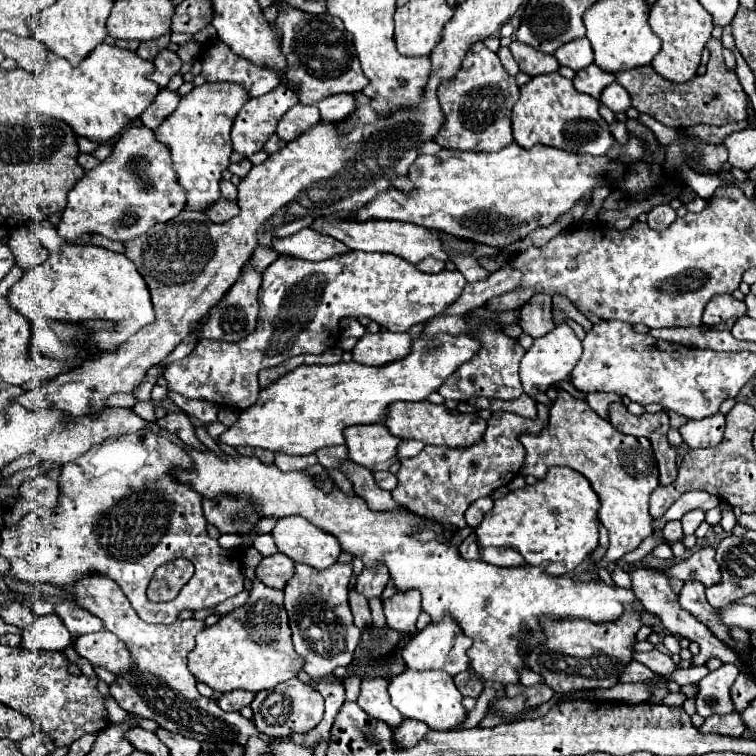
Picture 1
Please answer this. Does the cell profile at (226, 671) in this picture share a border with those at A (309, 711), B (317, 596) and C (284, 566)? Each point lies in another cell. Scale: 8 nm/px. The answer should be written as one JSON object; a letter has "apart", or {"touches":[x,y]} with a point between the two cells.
{"A":{"touches":[275,687]},"B":{"touches":[290,630]},"C":{"touches":[267,585]}}

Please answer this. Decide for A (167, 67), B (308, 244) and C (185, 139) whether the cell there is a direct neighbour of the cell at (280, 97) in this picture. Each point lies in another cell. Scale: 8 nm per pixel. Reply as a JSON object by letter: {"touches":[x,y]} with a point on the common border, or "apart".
{"A":"apart","B":"apart","C":{"touches":[233,123]}}

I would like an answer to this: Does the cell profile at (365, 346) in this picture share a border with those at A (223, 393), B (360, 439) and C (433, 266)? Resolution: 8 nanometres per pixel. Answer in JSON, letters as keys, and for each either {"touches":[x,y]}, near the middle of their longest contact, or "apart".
{"A":{"touches":[398,331]},"B":"apart","C":"apart"}

